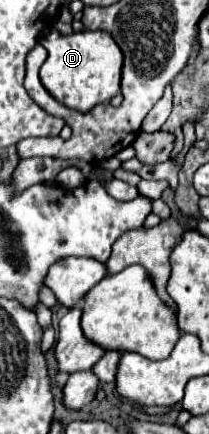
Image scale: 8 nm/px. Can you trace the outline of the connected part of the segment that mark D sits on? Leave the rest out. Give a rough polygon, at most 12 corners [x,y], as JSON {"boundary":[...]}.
{"boundary":[[47,27],[41,83],[85,113],[119,93],[107,31]]}

